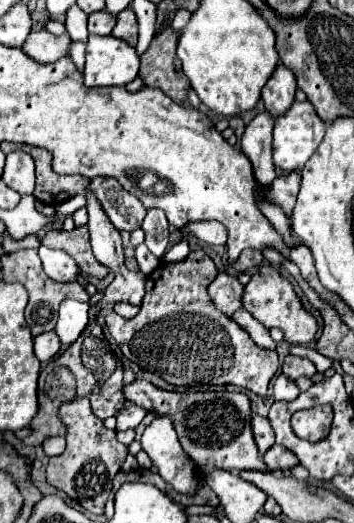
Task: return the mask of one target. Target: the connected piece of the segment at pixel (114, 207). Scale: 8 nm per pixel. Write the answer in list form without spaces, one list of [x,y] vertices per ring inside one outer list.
[[[91,178],[89,188],[117,230],[133,232],[141,226],[147,210],[133,194],[123,190],[115,178]]]

